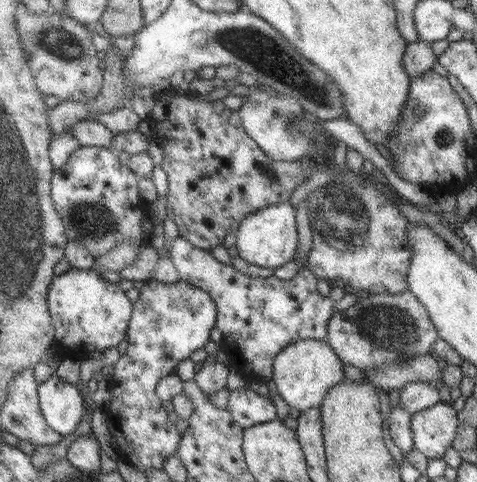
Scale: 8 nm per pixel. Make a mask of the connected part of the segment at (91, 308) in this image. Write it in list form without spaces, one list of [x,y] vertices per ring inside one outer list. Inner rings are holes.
[[[71,268],[65,274],[56,275],[49,291],[49,308],[56,328],[56,341],[67,352],[93,352],[113,348],[123,340],[128,330],[132,303],[127,300],[119,282],[110,282],[101,277],[93,268]]]

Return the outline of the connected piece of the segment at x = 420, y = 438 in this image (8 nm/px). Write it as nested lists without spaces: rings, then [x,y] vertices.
[[[436,402],[433,406],[410,416],[413,447],[430,458],[443,458],[451,446],[457,430],[457,413],[449,403]]]

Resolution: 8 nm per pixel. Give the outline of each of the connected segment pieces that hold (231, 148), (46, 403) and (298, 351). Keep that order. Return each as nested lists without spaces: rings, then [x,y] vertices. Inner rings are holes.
[[[169,86],[167,90],[157,92],[157,94],[153,92],[153,102],[155,105],[149,114],[148,119],[151,121],[151,124],[155,129],[155,136],[150,139],[162,150],[161,168],[166,174],[167,181],[166,204],[173,212],[172,221],[176,224],[178,236],[184,238],[189,244],[200,248],[201,250],[211,251],[215,246],[221,245],[223,236],[225,236],[227,232],[235,233],[237,228],[239,228],[239,222],[244,220],[245,216],[251,214],[251,212],[254,213],[255,211],[260,210],[260,208],[265,208],[265,206],[287,202],[293,190],[305,181],[307,174],[305,174],[305,170],[303,170],[303,166],[301,166],[301,162],[299,161],[275,161],[265,155],[265,152],[263,152],[257,144],[249,138],[249,135],[242,128],[242,125],[238,120],[237,112],[225,108],[225,104],[223,104],[221,99],[206,102],[203,102],[203,100],[193,102],[193,96],[186,96],[186,93],[187,90],[183,92],[183,94],[179,94],[171,86]]]
[[[58,374],[39,386],[40,404],[49,426],[69,436],[83,422],[85,394],[80,386],[63,380]]]
[[[303,339],[286,344],[273,359],[271,378],[275,383],[278,395],[289,405],[289,408],[305,411],[318,407],[327,394],[327,390],[339,384],[343,375],[343,361],[333,352],[325,339]]]

